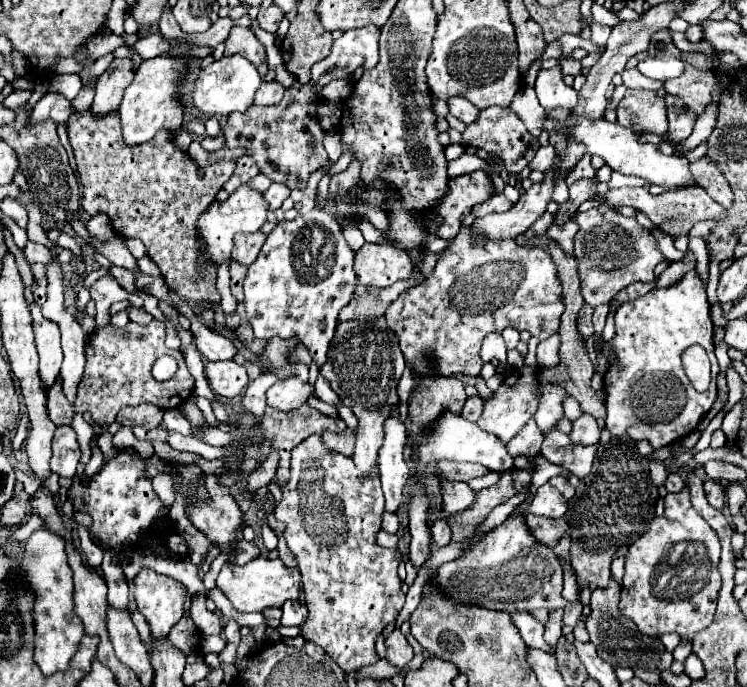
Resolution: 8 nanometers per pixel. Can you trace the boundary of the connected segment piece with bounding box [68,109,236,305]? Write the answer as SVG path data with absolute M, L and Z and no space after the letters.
M90 109L86 113L72 113L68 119L68 139L78 163L78 179L82 183L80 205L84 213L90 217L104 213L118 237L140 239L174 293L192 303L218 305L216 267L208 261L204 275L196 271L204 251L196 221L230 179L236 161L212 163L200 175L192 157L174 145L174 133L170 131L158 131L150 143L128 147L122 139L116 111L108 115L94 115Z

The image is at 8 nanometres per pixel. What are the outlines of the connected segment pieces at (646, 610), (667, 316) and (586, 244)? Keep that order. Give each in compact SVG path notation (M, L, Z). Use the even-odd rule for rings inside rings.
M688 487L680 493L668 493L664 497L664 515L652 519L650 529L628 549L622 579L622 615L650 637L676 631L682 639L690 639L712 623L722 585L718 561L718 535L694 511Z
M698 271L686 273L676 285L672 287L656 287L654 291L646 293L644 297L638 297L636 301L622 303L620 309L616 311L616 335L612 341L604 345L604 355L608 357L610 369L604 379L606 387L606 427L612 435L616 437L632 437L636 441L646 439L654 449L660 449L664 445L670 445L688 433L696 429L700 419L710 411L712 403L716 401L716 375L718 375L718 361L714 355L714 329L712 329L712 319L710 319L710 303L706 301L706 283L698 275ZM702 343L702 347L708 353L708 359L712 363L712 381L710 389L704 393L698 393L692 383L688 381L680 355L686 347ZM610 347L616 353L616 359L610 357Z
M608 205L576 213L574 221L580 225L574 241L574 255L578 259L578 273L582 279L582 295L590 307L610 303L618 291L636 281L654 281L654 267L664 261L652 231L638 225L634 217L624 217Z

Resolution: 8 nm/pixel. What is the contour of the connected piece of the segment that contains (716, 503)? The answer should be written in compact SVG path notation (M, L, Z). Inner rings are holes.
M708 479L708 481L704 481L704 491L706 491L706 499L708 499L708 503L712 507L716 507L716 509L724 507L724 503L726 503L726 491L720 487L720 483Z

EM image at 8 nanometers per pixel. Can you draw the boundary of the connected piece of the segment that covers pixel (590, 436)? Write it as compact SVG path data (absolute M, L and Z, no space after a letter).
M582 415L580 419L574 421L574 429L570 433L570 439L574 443L582 443L582 445L594 445L600 439L600 429L596 425L596 421L590 415Z

